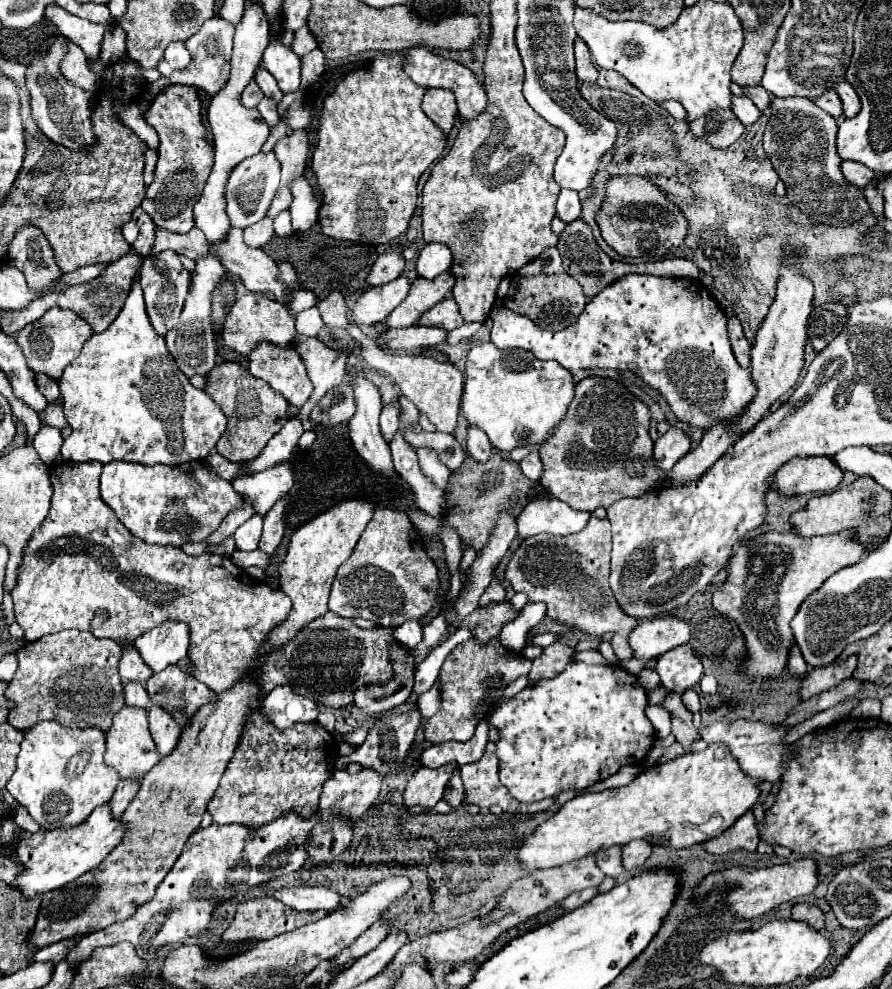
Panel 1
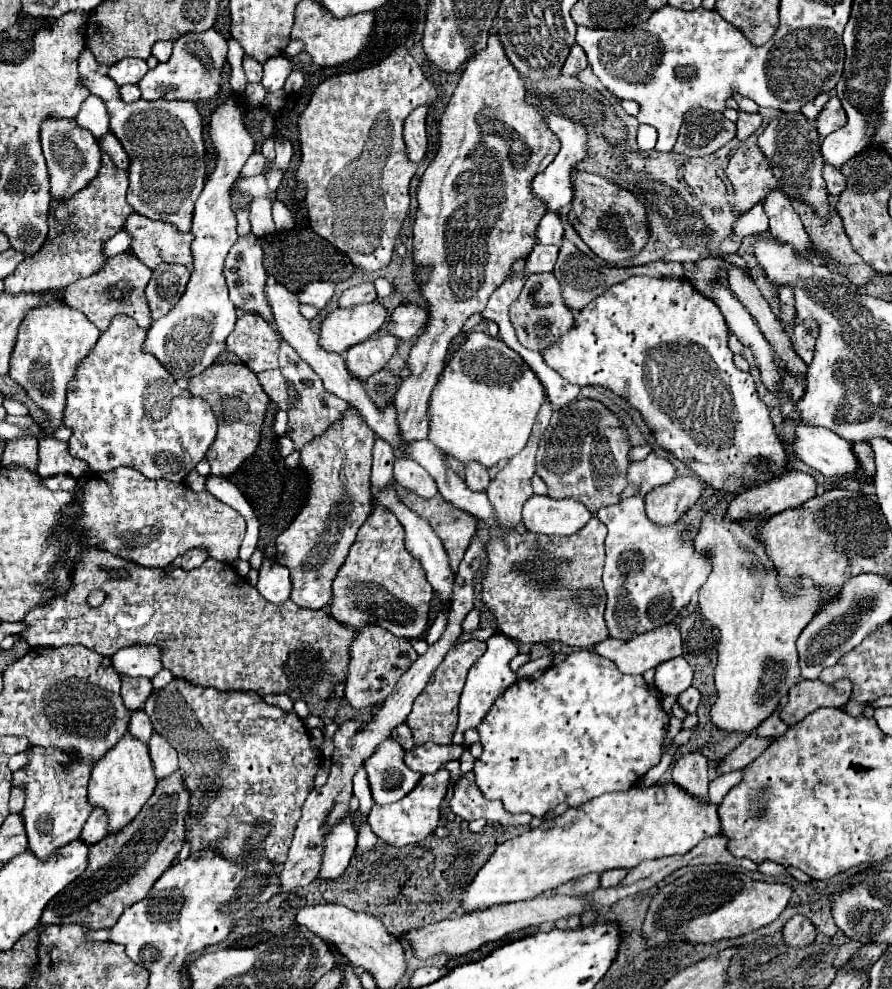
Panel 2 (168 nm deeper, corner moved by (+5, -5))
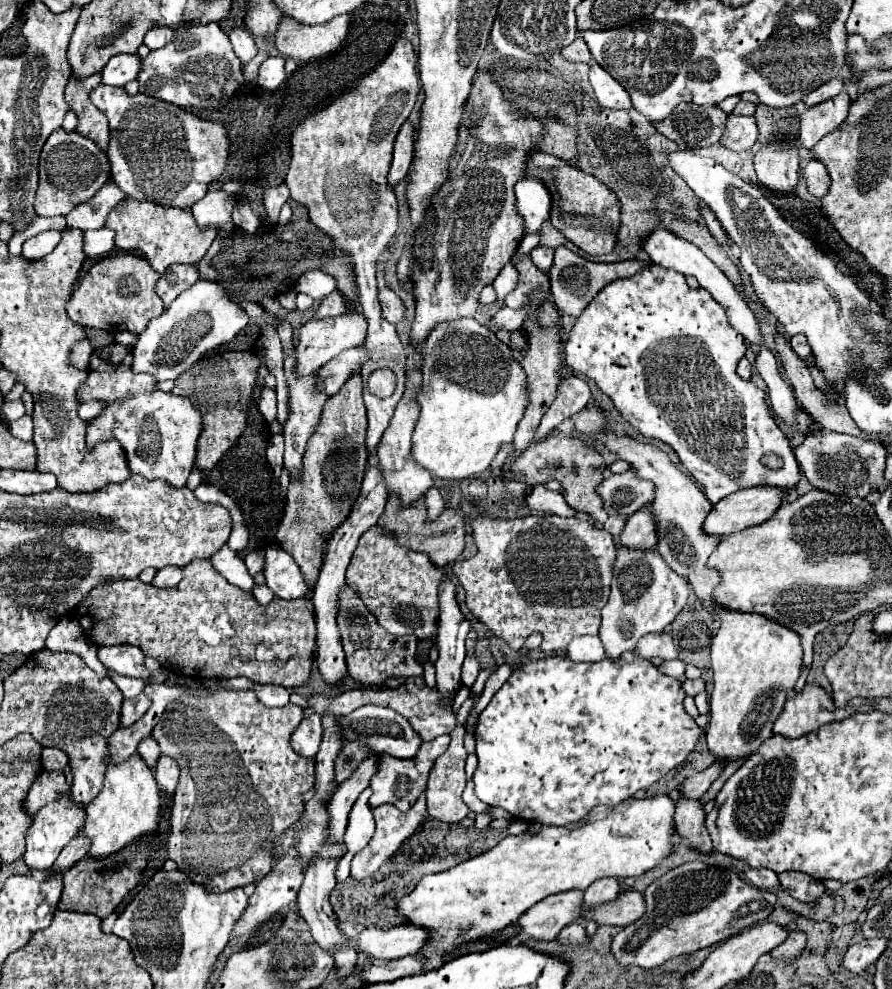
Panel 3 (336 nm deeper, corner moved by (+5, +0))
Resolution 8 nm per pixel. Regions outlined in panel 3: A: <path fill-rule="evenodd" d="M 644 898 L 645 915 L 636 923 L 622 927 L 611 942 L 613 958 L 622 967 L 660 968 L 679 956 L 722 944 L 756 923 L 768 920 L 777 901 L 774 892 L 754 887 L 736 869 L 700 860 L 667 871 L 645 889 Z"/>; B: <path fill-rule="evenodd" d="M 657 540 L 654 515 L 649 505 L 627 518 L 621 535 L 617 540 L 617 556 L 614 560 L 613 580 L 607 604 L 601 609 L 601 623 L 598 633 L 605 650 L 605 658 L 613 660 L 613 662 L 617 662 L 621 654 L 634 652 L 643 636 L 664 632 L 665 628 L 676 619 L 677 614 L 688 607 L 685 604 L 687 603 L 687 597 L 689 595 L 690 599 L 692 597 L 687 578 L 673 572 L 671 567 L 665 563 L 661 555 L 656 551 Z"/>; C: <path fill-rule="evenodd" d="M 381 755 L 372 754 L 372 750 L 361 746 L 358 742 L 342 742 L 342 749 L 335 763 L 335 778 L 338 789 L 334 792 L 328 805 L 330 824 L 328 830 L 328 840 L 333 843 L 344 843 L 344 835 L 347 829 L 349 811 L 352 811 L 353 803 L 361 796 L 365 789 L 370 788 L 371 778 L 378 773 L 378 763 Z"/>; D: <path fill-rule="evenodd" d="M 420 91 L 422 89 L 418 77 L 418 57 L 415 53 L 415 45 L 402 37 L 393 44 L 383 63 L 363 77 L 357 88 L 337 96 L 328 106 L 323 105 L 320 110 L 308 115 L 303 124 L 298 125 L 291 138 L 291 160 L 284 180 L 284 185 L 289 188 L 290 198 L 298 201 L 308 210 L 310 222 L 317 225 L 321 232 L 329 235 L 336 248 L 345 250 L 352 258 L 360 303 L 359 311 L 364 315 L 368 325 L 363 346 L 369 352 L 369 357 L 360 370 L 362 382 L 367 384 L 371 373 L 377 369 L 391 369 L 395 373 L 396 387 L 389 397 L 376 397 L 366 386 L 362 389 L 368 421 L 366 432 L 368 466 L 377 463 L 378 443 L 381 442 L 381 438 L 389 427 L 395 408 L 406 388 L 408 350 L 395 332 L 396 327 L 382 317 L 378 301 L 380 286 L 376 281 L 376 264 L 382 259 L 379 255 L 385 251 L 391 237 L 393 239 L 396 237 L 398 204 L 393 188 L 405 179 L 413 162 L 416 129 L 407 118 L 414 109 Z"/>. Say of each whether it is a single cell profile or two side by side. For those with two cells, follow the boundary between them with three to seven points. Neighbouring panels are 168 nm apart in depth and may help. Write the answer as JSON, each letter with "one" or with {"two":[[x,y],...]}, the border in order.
{"A":"one","B":{"two":[[617,545],[628,548],[654,549]]},"C":{"two":[[371,754],[369,753],[338,784]]},"D":{"two":[[407,119],[394,136],[392,145],[390,166],[386,174],[387,185],[392,188]]}}

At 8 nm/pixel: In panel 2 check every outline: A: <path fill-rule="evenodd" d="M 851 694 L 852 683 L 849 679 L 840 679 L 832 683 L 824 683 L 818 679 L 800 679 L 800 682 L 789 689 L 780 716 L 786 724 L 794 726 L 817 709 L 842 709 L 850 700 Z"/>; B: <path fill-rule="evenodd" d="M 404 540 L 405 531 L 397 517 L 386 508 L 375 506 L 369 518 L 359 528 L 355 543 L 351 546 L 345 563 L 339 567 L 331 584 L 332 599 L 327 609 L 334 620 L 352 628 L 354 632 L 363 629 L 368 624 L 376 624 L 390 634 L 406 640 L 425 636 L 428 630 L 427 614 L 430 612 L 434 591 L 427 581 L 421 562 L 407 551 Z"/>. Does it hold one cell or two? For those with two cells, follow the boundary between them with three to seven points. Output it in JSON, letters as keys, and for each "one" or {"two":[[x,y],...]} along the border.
{"A":"one","B":"one"}

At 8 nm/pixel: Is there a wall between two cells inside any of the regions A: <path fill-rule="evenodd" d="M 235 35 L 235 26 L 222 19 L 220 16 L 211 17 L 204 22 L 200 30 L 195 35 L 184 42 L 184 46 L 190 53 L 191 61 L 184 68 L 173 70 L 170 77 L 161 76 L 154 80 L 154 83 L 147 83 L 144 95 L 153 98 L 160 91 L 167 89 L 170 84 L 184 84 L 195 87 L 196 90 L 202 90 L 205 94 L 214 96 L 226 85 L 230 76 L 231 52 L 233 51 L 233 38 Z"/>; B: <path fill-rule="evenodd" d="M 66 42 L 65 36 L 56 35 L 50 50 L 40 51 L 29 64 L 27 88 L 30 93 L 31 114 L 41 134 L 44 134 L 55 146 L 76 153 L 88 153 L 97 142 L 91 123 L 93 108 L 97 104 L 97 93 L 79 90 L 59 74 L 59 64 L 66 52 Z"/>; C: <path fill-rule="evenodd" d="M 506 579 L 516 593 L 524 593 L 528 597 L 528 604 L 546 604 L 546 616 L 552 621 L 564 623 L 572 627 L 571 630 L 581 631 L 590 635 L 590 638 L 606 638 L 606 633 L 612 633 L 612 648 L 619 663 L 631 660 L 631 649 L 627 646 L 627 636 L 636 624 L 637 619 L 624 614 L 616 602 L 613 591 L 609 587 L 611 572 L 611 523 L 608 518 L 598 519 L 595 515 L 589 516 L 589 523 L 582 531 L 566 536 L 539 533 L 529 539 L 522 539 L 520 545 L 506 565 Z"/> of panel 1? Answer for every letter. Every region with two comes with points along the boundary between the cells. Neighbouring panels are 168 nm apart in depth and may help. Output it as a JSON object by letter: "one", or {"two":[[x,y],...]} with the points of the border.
{"A":"one","B":"one","C":"one"}

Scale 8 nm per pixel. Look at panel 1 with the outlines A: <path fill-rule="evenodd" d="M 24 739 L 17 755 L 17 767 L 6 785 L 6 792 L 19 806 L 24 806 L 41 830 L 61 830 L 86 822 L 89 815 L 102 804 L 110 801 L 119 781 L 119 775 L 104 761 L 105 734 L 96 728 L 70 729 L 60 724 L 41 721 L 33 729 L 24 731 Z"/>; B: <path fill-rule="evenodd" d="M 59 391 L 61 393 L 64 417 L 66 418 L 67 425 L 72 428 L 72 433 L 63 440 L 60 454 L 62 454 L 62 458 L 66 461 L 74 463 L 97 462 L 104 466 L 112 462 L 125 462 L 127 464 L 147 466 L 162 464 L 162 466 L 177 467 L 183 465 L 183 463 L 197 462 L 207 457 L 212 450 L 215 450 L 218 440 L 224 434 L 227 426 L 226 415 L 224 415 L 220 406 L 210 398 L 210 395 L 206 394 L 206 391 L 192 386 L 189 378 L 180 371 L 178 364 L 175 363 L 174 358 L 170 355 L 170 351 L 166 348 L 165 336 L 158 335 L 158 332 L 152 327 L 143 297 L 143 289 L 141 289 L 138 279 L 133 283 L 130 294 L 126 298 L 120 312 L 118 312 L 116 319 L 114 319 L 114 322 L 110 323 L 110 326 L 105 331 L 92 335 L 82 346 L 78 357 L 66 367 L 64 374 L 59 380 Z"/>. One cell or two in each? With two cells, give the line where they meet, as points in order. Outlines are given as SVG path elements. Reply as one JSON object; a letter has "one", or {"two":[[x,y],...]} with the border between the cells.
{"A":"one","B":"one"}

